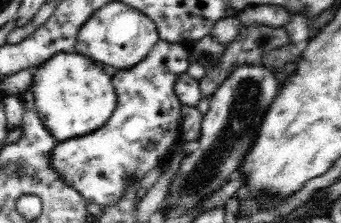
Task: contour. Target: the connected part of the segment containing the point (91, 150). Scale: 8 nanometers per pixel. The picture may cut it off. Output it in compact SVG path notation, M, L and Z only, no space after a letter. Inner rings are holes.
M160 39L142 62L128 69L118 69L111 76L118 95L116 110L112 112L112 117L98 131L56 144L50 152L49 168L57 174L62 183L74 189L88 203L100 206L115 203L126 190L126 184L130 184L130 178L141 180L155 164L162 159L171 158L170 147L183 140L180 129L182 104L173 91L173 82L187 70L188 65L189 43L166 42Z

